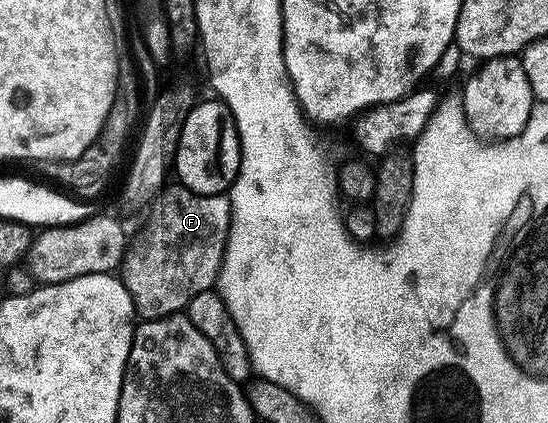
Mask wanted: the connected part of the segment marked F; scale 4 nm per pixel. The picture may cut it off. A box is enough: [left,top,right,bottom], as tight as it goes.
[121,184,231,319]

